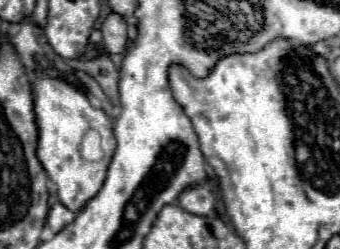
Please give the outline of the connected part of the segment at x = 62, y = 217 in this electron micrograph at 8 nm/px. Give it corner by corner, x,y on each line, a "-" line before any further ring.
55,203
49,211
49,217
47,217
47,223
49,227
53,229
53,233
59,233
59,229
65,229
71,221
75,219
75,213
69,211
65,205
61,203

